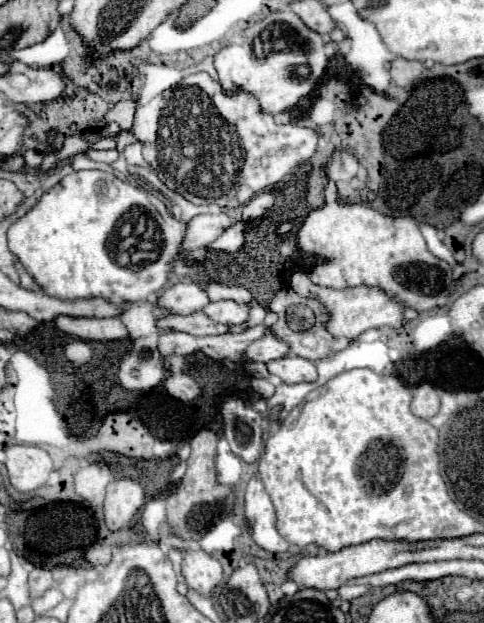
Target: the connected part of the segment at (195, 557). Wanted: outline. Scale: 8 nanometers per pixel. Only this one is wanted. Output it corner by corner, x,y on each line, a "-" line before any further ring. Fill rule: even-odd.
185,548
181,570
187,580
187,586
197,590
203,596
211,596
211,592
219,586
219,582
223,578
219,560
215,560
211,554
207,554
203,550

